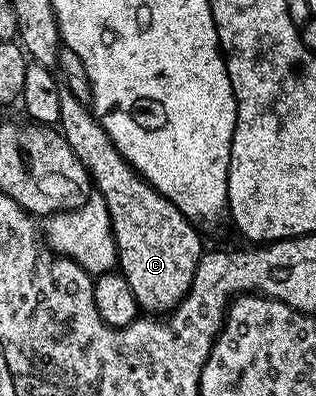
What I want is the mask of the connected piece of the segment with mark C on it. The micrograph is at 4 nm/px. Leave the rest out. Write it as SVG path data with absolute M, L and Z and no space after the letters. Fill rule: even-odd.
M61 88L62 111L59 132L78 155L87 169L91 184L108 208L112 220L112 238L116 241L118 272L130 283L134 299L148 315L167 315L175 309L192 284L194 271L206 246L200 242L201 230L189 221L170 199L166 199L149 181L137 173L136 168L114 147L110 135L96 120L95 113L85 102L74 99L68 88Z

